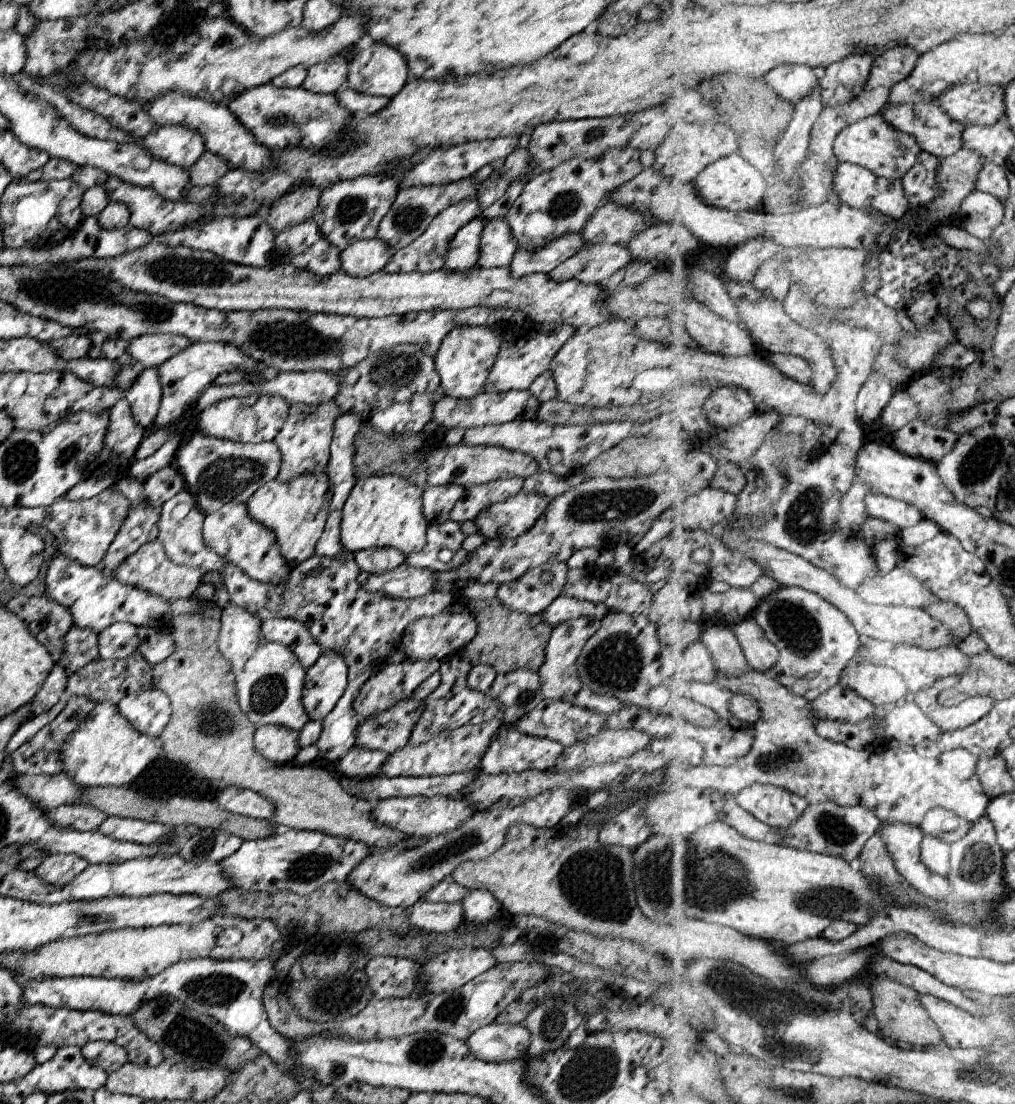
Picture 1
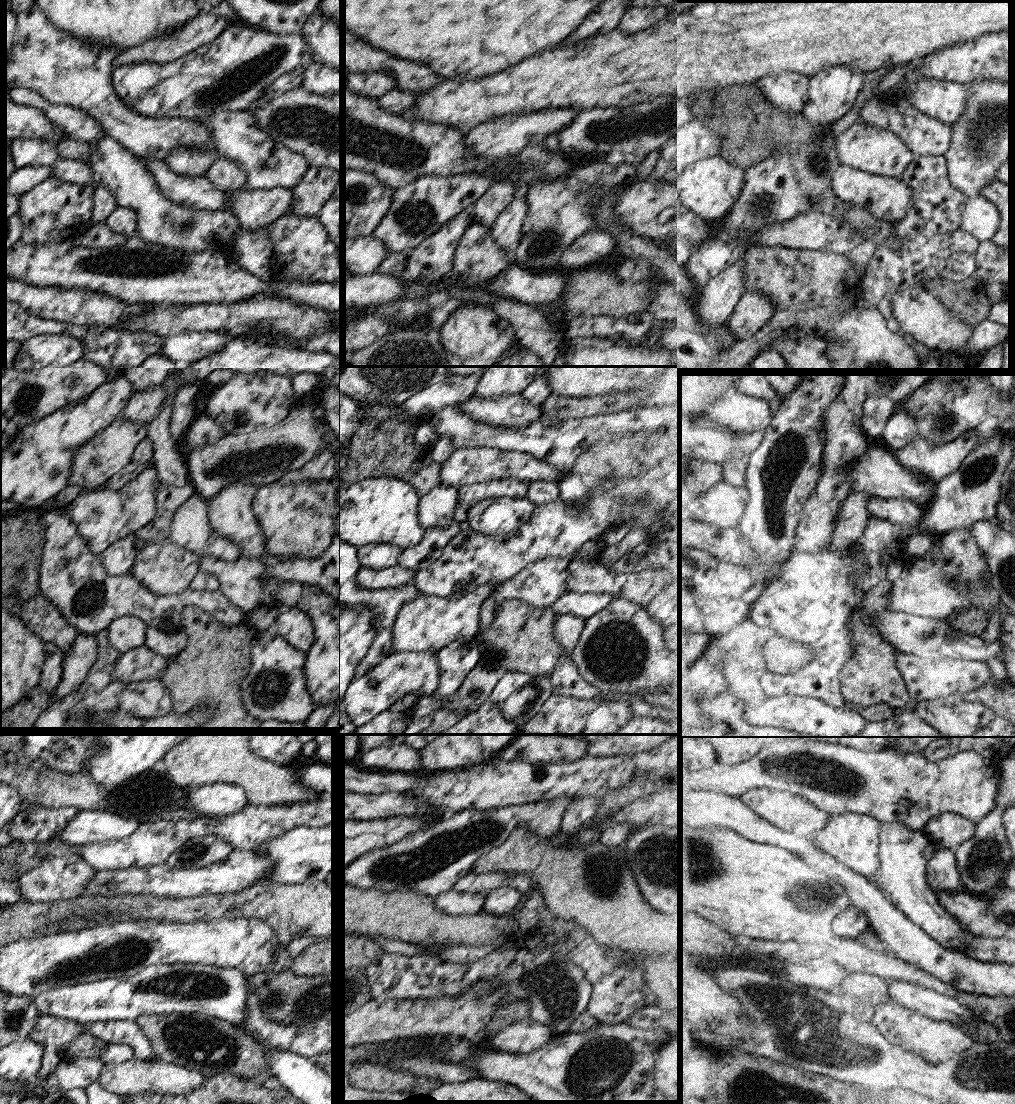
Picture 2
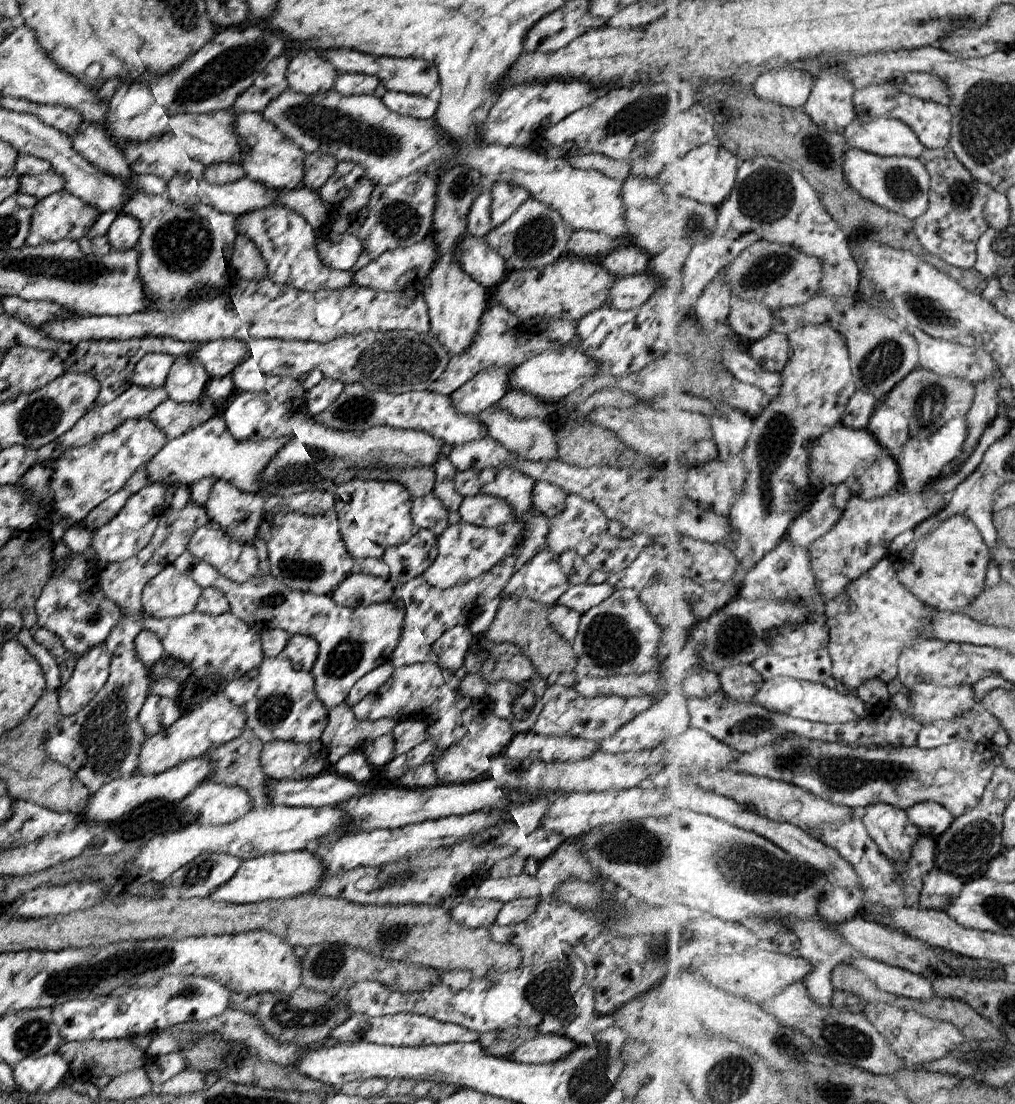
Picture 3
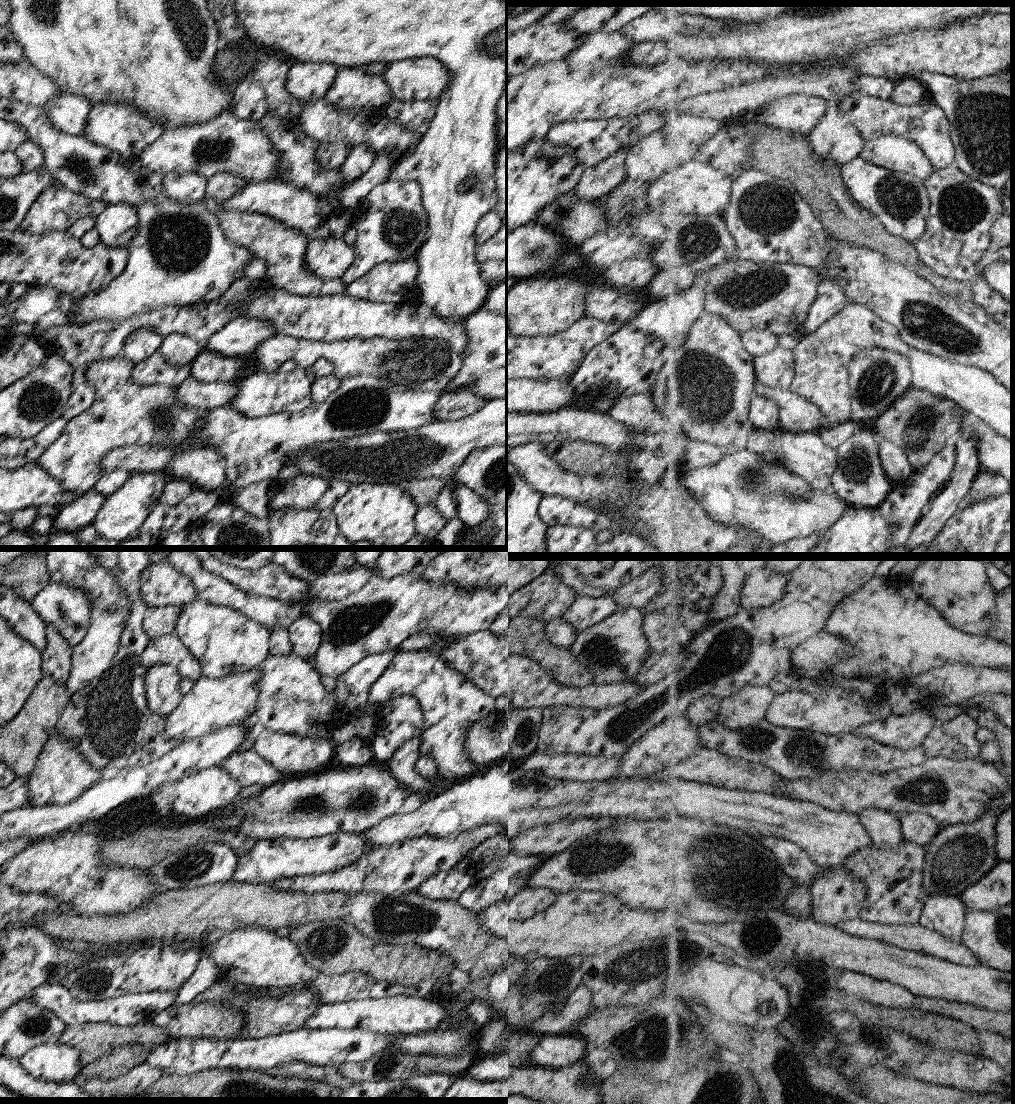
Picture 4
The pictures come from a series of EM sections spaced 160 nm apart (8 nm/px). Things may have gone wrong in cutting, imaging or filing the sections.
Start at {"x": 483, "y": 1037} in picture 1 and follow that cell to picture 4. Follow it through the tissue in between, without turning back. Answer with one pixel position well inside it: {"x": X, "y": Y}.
{"x": 561, "y": 1051}

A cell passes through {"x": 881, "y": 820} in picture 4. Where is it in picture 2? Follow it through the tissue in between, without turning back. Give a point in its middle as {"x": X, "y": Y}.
{"x": 905, "y": 854}

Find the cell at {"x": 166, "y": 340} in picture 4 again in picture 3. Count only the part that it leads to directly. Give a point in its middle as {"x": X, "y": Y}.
{"x": 186, "y": 378}

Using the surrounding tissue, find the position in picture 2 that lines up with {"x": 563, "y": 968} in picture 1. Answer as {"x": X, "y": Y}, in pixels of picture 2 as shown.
{"x": 569, "y": 963}

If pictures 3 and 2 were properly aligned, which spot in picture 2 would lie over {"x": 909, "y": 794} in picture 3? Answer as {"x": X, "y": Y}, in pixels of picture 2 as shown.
{"x": 919, "y": 804}

